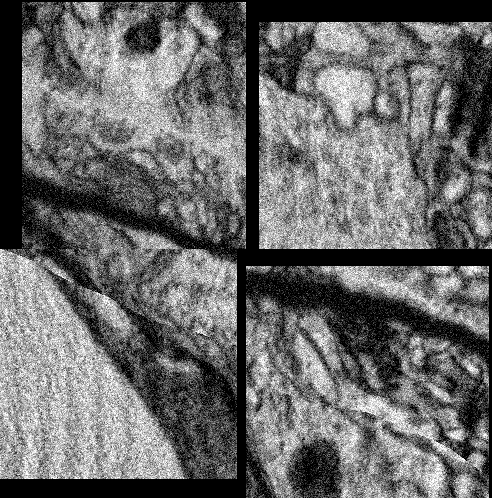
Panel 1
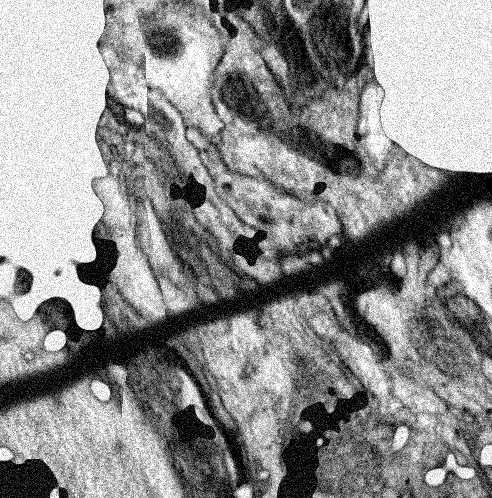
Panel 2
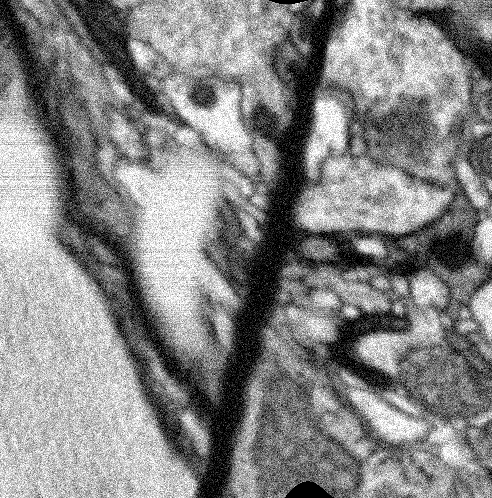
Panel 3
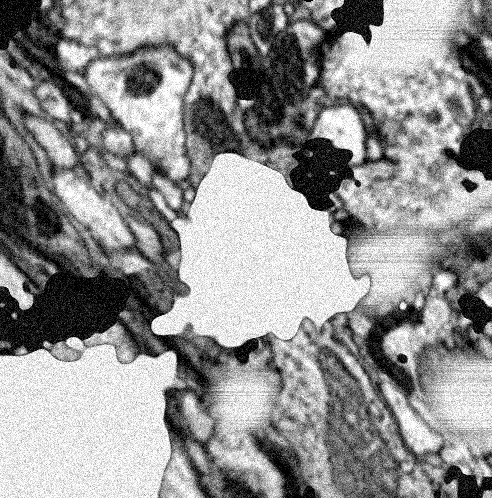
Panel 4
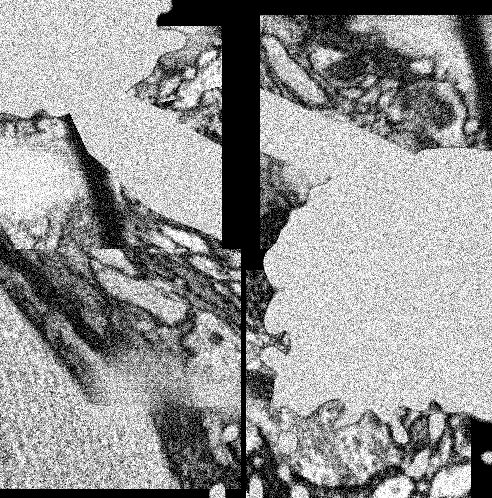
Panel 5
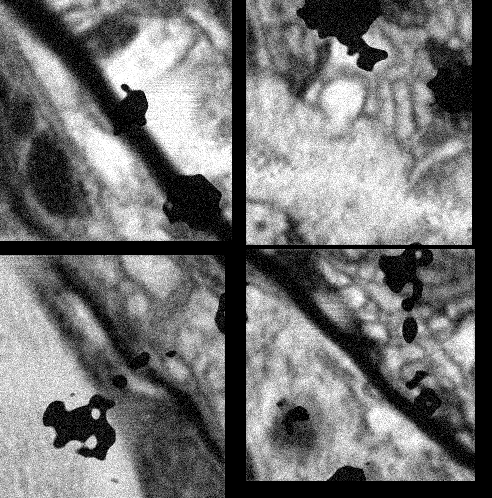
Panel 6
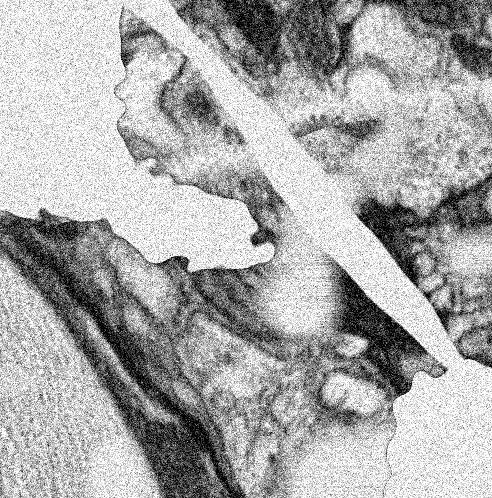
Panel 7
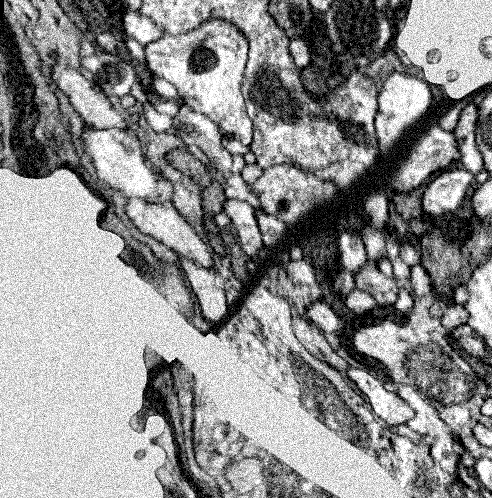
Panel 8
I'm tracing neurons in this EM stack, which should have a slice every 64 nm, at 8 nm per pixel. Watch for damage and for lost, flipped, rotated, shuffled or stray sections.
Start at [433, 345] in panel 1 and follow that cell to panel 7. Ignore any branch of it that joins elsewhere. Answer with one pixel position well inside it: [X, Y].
[482, 318]

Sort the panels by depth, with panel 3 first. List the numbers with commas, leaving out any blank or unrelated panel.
3, 4, 8, 2, 5, 7, 6, 1

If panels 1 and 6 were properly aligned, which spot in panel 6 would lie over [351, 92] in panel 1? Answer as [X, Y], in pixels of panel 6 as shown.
[349, 99]

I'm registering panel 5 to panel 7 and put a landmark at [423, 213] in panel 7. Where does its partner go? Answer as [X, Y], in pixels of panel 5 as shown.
[318, 489]

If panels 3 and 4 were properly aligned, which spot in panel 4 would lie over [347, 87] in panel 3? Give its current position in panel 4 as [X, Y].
[352, 104]

